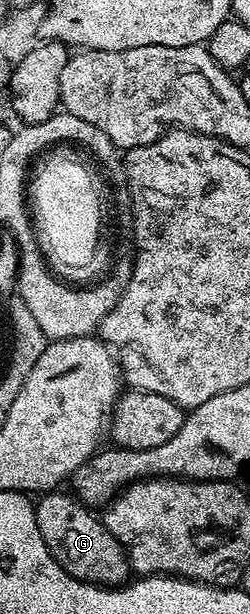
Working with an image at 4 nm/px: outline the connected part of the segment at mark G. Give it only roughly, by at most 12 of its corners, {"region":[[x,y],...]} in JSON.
{"region":[[45,492],[35,520],[71,576],[123,586],[125,549],[72,493]]}

